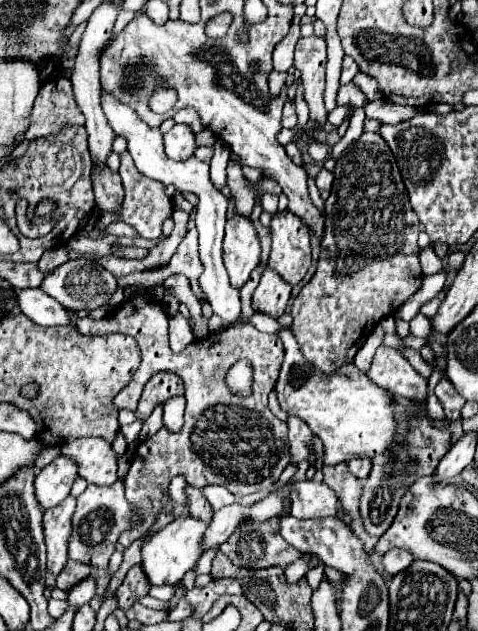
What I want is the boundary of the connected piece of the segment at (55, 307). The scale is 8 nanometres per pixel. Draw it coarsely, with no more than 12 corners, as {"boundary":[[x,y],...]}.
{"boundary":[[40,289],[18,291],[20,311],[44,327],[70,325],[68,311]]}

